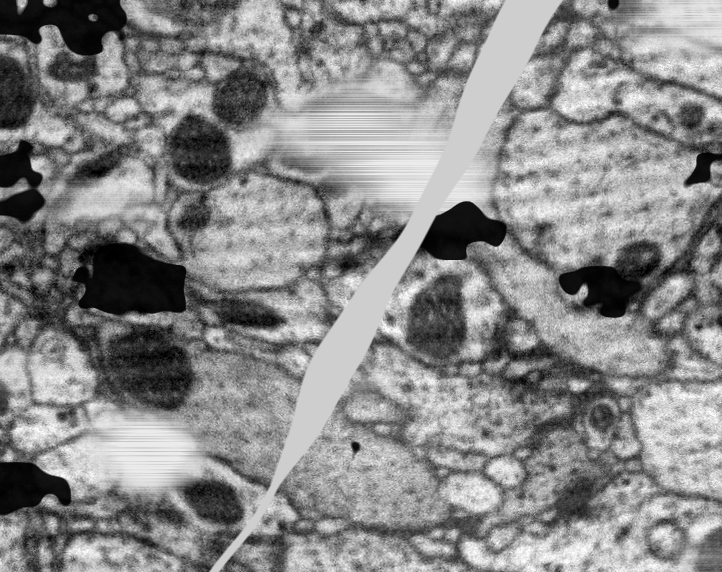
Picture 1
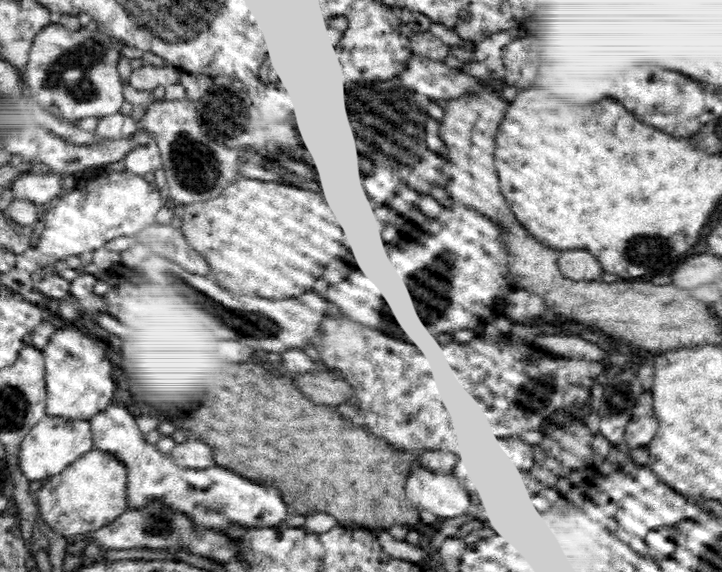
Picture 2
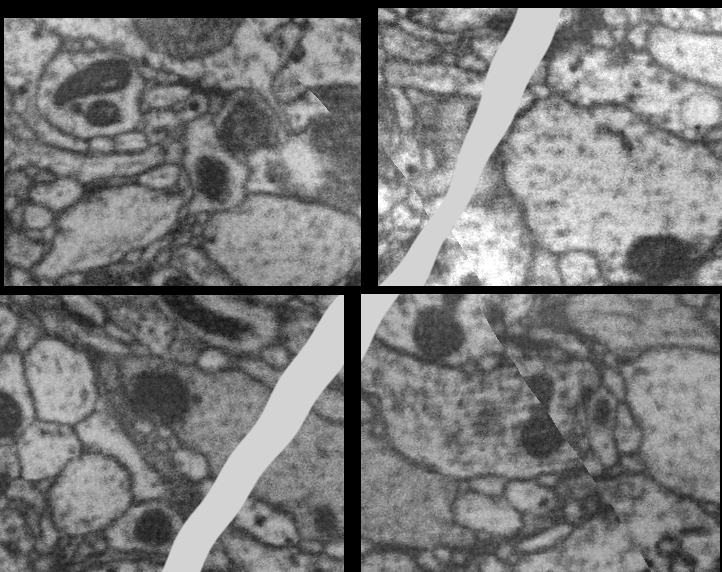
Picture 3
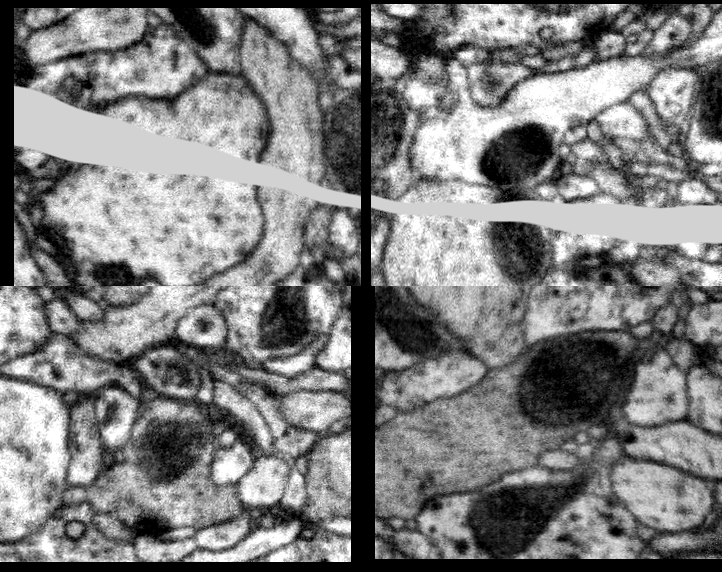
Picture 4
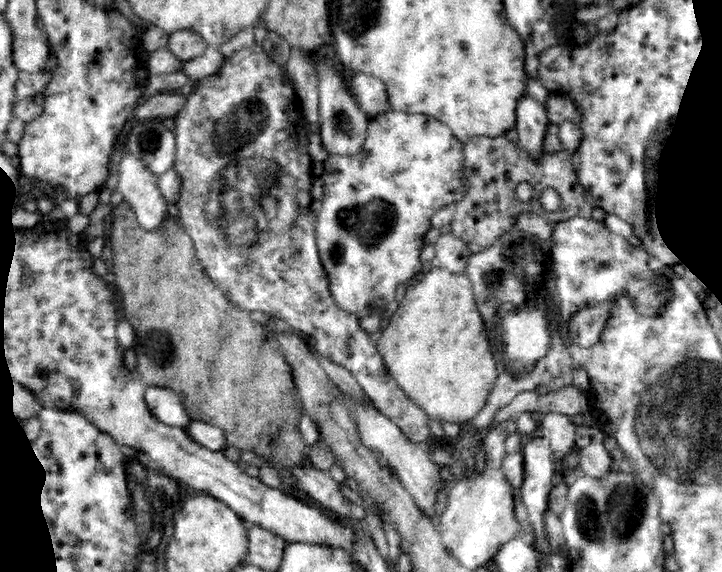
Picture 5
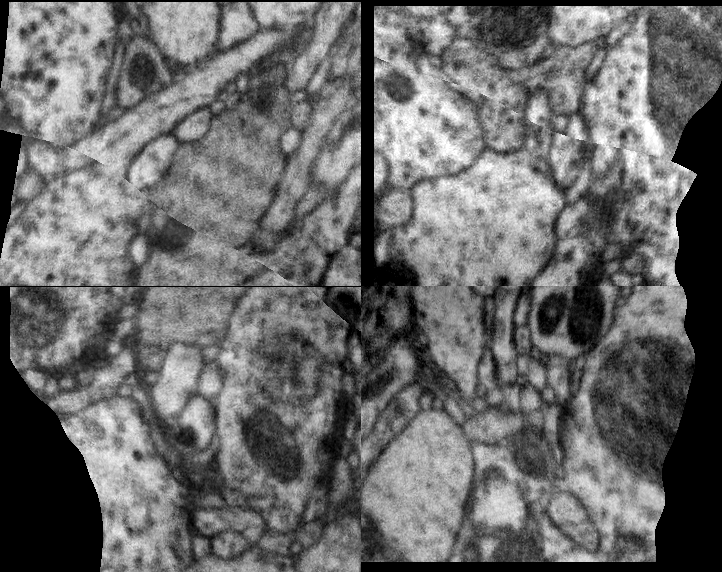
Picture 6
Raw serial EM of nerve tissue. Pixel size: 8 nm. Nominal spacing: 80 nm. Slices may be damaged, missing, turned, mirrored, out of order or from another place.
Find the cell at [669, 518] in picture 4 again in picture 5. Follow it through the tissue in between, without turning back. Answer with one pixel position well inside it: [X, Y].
[207, 539]

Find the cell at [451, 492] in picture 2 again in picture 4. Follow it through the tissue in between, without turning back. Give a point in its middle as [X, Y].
[264, 486]

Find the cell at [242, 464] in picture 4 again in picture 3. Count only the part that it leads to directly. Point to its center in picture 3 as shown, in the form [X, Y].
[527, 496]

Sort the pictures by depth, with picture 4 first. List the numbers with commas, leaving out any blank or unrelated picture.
4, 1, 2, 3, 6, 5

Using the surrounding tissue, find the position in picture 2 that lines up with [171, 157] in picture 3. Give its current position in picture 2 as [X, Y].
[155, 141]

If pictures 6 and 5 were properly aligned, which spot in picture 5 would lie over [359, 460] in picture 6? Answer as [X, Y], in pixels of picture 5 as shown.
[324, 119]

